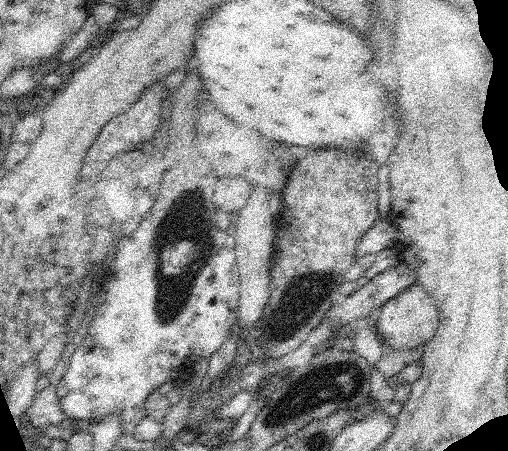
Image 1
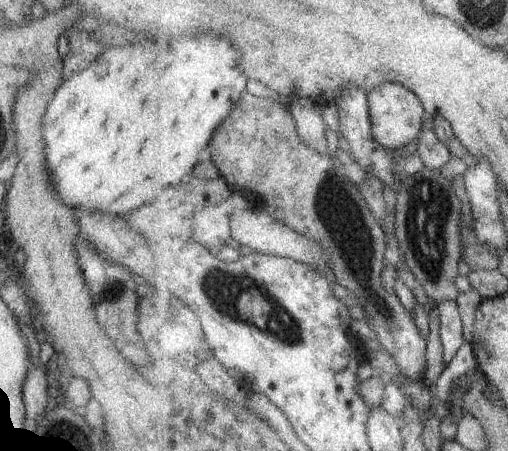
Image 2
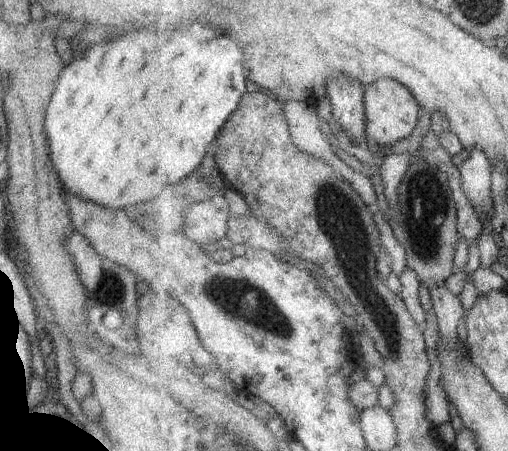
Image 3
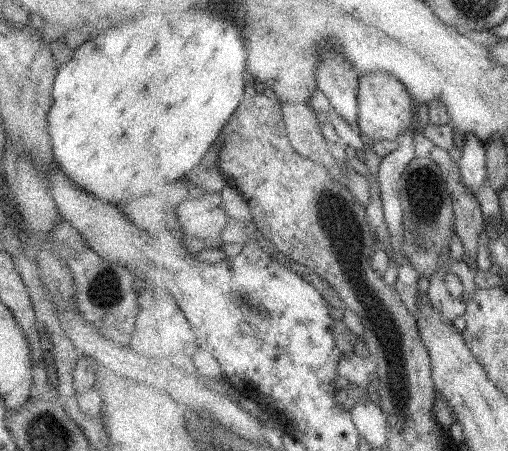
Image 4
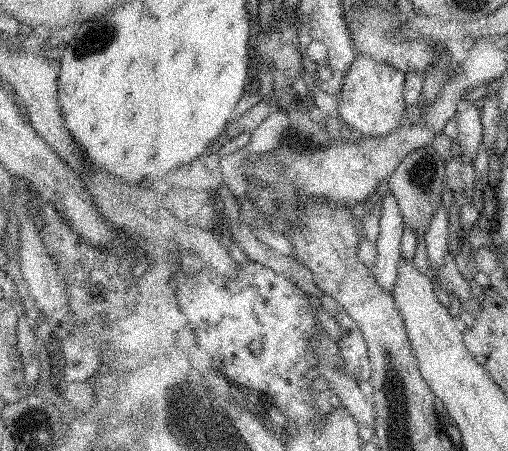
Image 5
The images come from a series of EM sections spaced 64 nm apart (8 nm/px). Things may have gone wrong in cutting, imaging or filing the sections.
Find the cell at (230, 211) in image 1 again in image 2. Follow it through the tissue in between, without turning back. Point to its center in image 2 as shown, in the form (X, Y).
(213, 228)

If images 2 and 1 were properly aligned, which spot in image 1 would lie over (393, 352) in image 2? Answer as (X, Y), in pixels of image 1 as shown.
(191, 403)

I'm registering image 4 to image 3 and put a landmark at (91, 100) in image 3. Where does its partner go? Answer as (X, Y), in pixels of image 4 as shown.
(91, 100)

